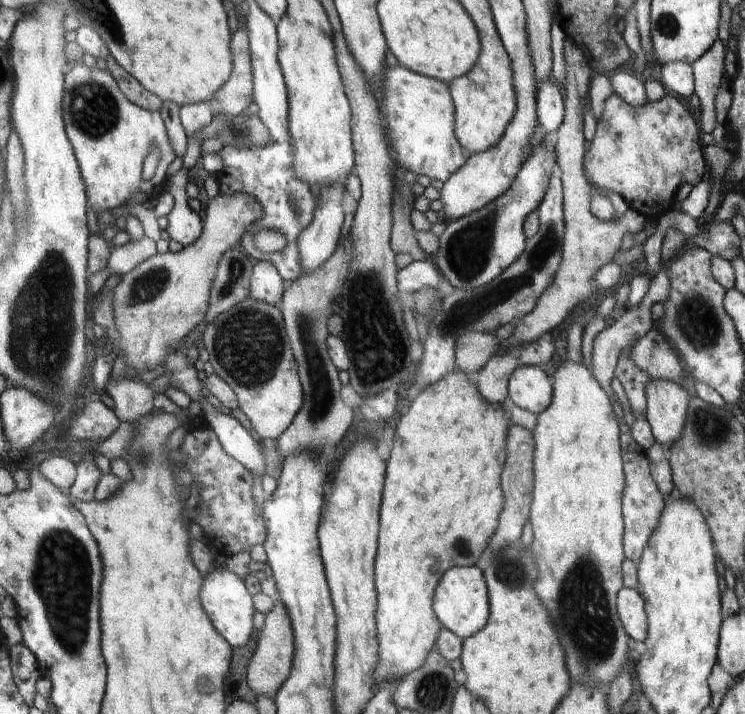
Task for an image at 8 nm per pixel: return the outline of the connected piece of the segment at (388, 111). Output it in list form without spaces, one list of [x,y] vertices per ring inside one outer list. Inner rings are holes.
[[[391,61],[382,72],[382,108],[387,140],[392,144],[400,169],[414,174],[424,174],[432,180],[446,182],[469,157],[455,135],[455,103],[452,100],[450,85],[444,81],[412,72]]]

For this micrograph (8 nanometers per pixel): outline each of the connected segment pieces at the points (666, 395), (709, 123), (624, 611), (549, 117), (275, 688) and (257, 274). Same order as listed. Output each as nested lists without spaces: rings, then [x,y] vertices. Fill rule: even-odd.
[[[650,379],[647,386],[647,411],[646,417],[652,431],[654,440],[661,444],[668,452],[668,447],[676,444],[682,436],[682,424],[686,416],[686,406],[688,406],[688,396],[686,390],[680,388],[675,382],[668,380]]]
[[[718,40],[710,50],[692,65],[695,80],[695,93],[701,100],[701,124],[704,132],[710,134],[716,124],[716,94],[724,82],[724,56],[726,46]]]
[[[624,587],[618,592],[618,616],[630,638],[644,642],[648,630],[648,621],[644,599],[637,589]]]
[[[544,82],[538,90],[540,126],[549,135],[554,135],[564,120],[563,95],[558,86],[552,82]]]
[[[277,595],[273,598],[274,608],[270,614],[265,614],[264,626],[259,631],[256,651],[250,658],[248,667],[248,684],[256,696],[268,696],[274,698],[283,684],[288,680],[292,670],[292,656],[295,656],[295,632],[292,632],[292,621],[288,618],[288,612],[282,604],[282,599]]]
[[[258,260],[251,273],[249,297],[272,306],[280,306],[286,285],[275,264]]]

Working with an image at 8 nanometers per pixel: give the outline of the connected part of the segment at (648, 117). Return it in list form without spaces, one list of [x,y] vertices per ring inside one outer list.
[[[615,93],[604,101],[604,109],[601,118],[596,124],[596,132],[594,138],[591,140],[590,150],[586,151],[584,156],[584,174],[586,174],[586,180],[590,184],[592,191],[604,190],[604,192],[616,192],[624,198],[625,202],[629,205],[630,209],[634,209],[637,214],[641,214],[643,217],[658,221],[661,216],[667,215],[672,206],[674,206],[674,196],[676,196],[676,190],[682,186],[682,184],[690,184],[690,186],[696,186],[702,182],[702,176],[704,176],[704,156],[702,156],[702,148],[700,148],[700,140],[698,140],[698,122],[696,118],[692,116],[692,112],[674,96],[664,95],[662,100],[658,102],[648,102],[642,106],[636,106],[626,104],[623,98],[618,97]]]

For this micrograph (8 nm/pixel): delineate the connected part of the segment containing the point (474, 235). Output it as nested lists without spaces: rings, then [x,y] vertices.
[[[554,144],[536,148],[534,154],[528,156],[523,170],[504,195],[468,216],[445,221],[444,232],[439,236],[438,252],[433,257],[437,269],[450,288],[482,288],[520,258],[526,246],[524,224],[531,212],[536,211],[544,200],[552,168],[556,166]]]

